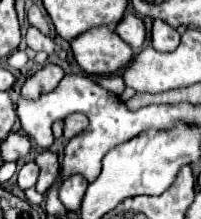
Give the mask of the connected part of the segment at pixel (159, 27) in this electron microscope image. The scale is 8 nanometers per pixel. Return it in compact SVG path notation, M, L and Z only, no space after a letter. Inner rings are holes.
M154 19L154 23L152 23L152 47L156 51L168 53L168 51L174 51L178 47L178 43L180 43L180 33L174 27L166 25L164 21Z

